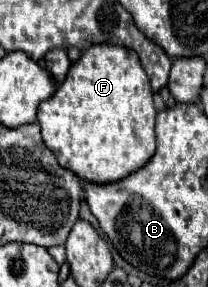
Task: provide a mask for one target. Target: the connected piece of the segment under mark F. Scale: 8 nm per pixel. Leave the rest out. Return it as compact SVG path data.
M116 44L90 46L78 62L72 64L66 80L56 88L54 96L38 106L38 124L42 126L44 144L56 154L58 164L72 170L84 182L104 184L118 182L132 172L140 170L156 150L154 136L156 108L152 100L152 88L136 52Z

